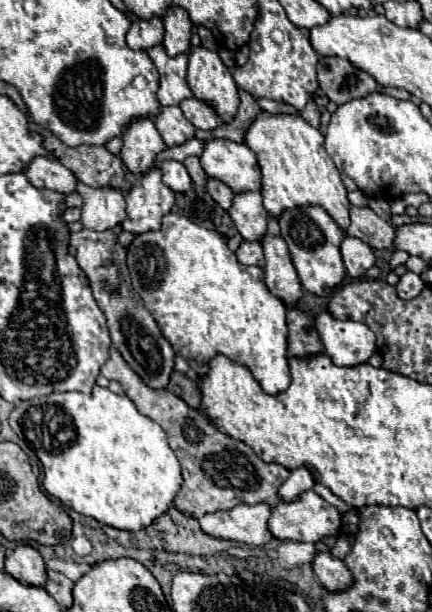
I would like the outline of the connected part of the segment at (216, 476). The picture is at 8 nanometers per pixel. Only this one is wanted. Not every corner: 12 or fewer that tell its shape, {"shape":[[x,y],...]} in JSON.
{"shape":[[114,346],[102,376],[168,434],[200,518],[278,504],[290,474],[262,462],[168,390],[150,388]]}

